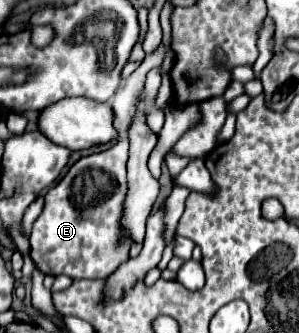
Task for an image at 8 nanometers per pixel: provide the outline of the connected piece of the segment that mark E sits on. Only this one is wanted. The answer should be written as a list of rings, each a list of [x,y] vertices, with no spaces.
[[[160,43],[160,47],[154,53],[148,53],[144,57],[144,61],[140,63],[140,67],[124,81],[122,89],[118,89],[114,93],[114,97],[108,101],[110,107],[116,113],[114,119],[114,127],[118,127],[118,143],[112,145],[108,151],[102,153],[94,153],[88,157],[82,157],[80,161],[76,161],[68,173],[44,195],[44,209],[38,215],[38,219],[32,225],[32,235],[30,235],[30,257],[36,265],[38,271],[42,271],[44,275],[68,275],[72,279],[106,279],[108,275],[112,275],[122,263],[126,263],[128,253],[132,243],[122,243],[122,239],[118,239],[118,231],[122,231],[122,227],[118,227],[118,219],[122,219],[122,199],[126,199],[126,163],[128,163],[128,137],[126,137],[126,129],[130,125],[132,113],[134,113],[134,103],[138,101],[138,93],[144,89],[144,79],[146,73],[152,67],[162,65],[166,55],[166,45]]]

